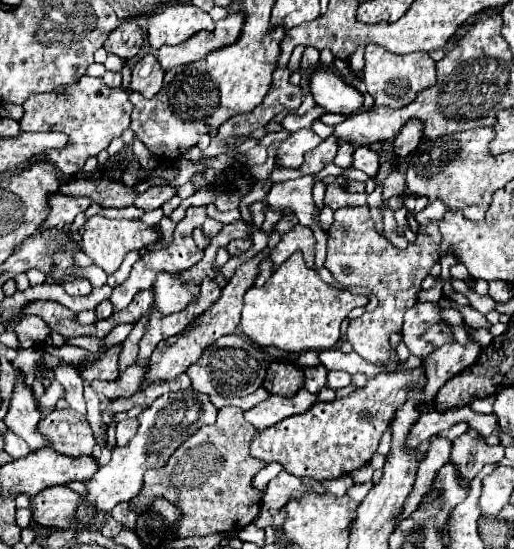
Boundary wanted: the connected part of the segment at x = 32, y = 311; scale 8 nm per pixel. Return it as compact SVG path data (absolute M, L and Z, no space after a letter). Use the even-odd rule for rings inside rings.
M31 301L29 305L23 307L23 311L19 315L41 317L51 331L61 333L65 339L75 339L75 337L81 337L81 335L95 337L95 327L93 325L79 325L75 321L77 313L69 311L67 307L63 307L57 301Z

